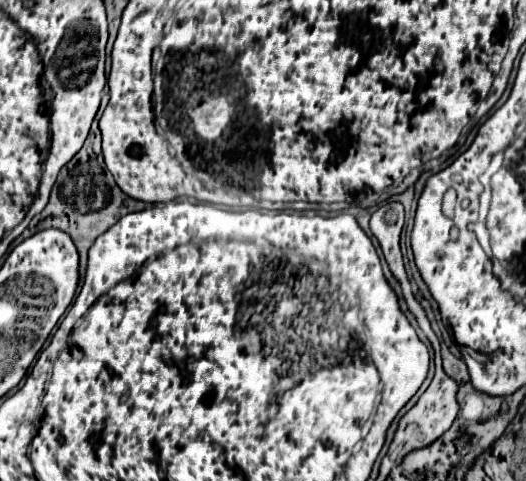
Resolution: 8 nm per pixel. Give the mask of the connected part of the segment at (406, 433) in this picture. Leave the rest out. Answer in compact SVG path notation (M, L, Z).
M437 366L435 368L435 376L433 376L429 388L423 392L423 396L419 398L419 402L401 418L401 440L395 434L395 438L393 438L387 454L401 454L401 458L403 458L409 450L427 446L427 442L433 442L437 436L441 436L443 432L447 432L451 428L457 412L459 412L457 390L459 390L457 382L443 372L443 366Z

